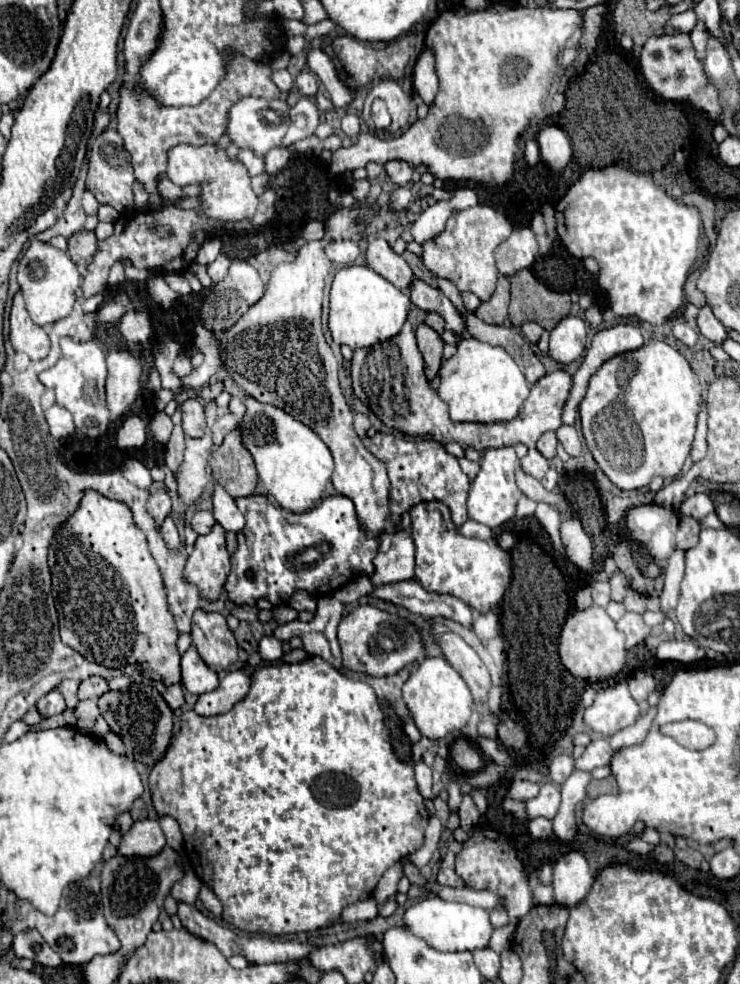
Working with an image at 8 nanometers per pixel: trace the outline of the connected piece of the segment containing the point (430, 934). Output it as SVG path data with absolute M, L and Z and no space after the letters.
M426 897L420 903L408 907L402 915L408 933L424 939L432 949L438 951L474 951L488 947L492 925L488 921L488 911L482 907L472 907L468 903L444 901L440 897Z

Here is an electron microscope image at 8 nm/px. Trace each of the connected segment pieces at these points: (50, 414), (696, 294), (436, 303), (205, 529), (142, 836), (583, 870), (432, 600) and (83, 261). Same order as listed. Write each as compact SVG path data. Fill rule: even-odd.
M58 403L50 405L50 407L44 411L44 415L46 415L46 421L48 421L48 427L50 427L52 437L62 439L62 437L68 437L68 435L74 433L72 415L70 415L64 407L60 407Z
M694 271L694 273L688 277L688 281L686 281L686 287L684 287L686 299L688 299L690 303L694 303L696 307L704 307L704 305L706 305L706 299L704 299L704 293L698 291L696 281L698 281L698 271Z
M414 279L410 285L410 299L418 309L422 309L426 313L440 313L446 321L446 329L450 329L458 335L464 335L464 331L466 331L464 319L462 319L462 315L458 315L456 307L450 303L450 299L446 299L446 295L442 295L442 291L422 283L420 279Z
M198 511L196 515L194 515L194 519L192 519L192 529L198 533L198 535L206 535L206 533L210 533L210 527L214 527L214 517L212 517L212 513L210 511Z
M144 819L144 821L136 821L132 829L122 837L118 853L130 857L132 855L146 857L146 855L156 855L158 851L162 851L164 845L166 839L160 825L154 819Z
M570 851L570 853L562 855L554 863L552 887L554 887L556 903L566 905L566 907L580 903L586 897L586 891L590 891L592 881L594 881L594 877L592 877L588 861L584 859L582 853Z
M416 579L380 585L374 589L374 595L384 601L402 605L412 613L424 617L448 617L466 627L472 625L470 607L462 599L452 595L442 595L442 593L430 593Z
M78 231L68 239L68 257L80 267L90 263L94 251L96 251L96 237L92 231Z

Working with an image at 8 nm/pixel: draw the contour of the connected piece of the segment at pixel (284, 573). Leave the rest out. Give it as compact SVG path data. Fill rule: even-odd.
M264 495L236 499L236 505L246 517L246 527L238 535L232 571L224 585L228 599L236 605L254 607L264 597L278 607L286 605L296 591L324 597L358 575L374 573L372 559L378 553L378 539L362 529L352 499L344 495L326 497L312 511L300 515L274 505ZM248 569L254 571L254 579L246 577Z

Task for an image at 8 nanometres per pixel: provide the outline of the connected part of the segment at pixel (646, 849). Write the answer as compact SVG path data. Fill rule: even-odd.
M636 836L634 837L626 846L625 848L629 851L629 852L633 852L635 854L638 854L640 856L645 856L648 853L650 853L650 851L652 851L652 849L654 849L655 845L651 845L646 843L645 841L643 841L640 836Z

